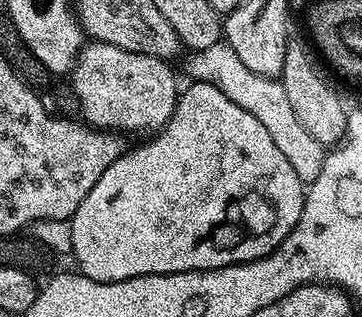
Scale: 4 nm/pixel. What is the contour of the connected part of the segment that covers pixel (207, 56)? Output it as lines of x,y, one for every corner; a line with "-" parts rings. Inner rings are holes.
220,41
212,47
196,50
190,54
187,71
188,78
194,81
209,82
217,87
226,98
232,99
251,115
269,132
277,149
289,160
297,175
305,185
314,182
323,170
323,163
326,157
325,147
317,143
317,139
309,135
309,131
301,126
297,115
293,112
292,104
286,98
286,92
282,82
278,78
265,77
249,71
237,53
233,51
226,42

